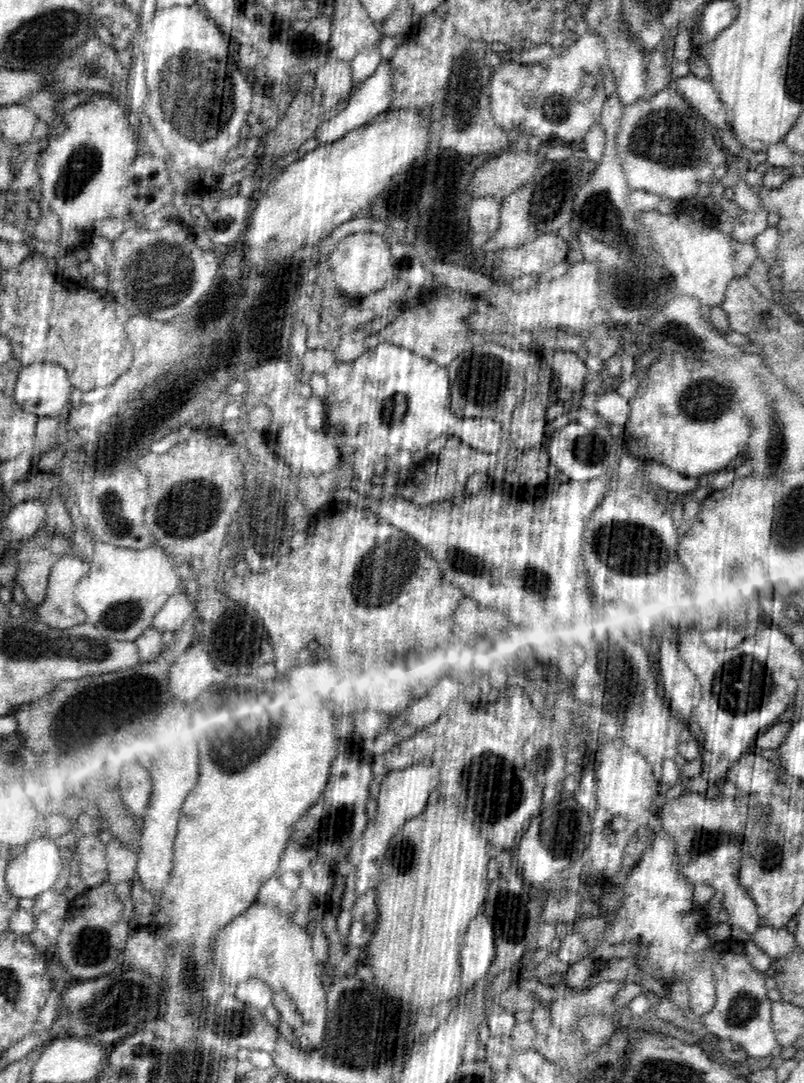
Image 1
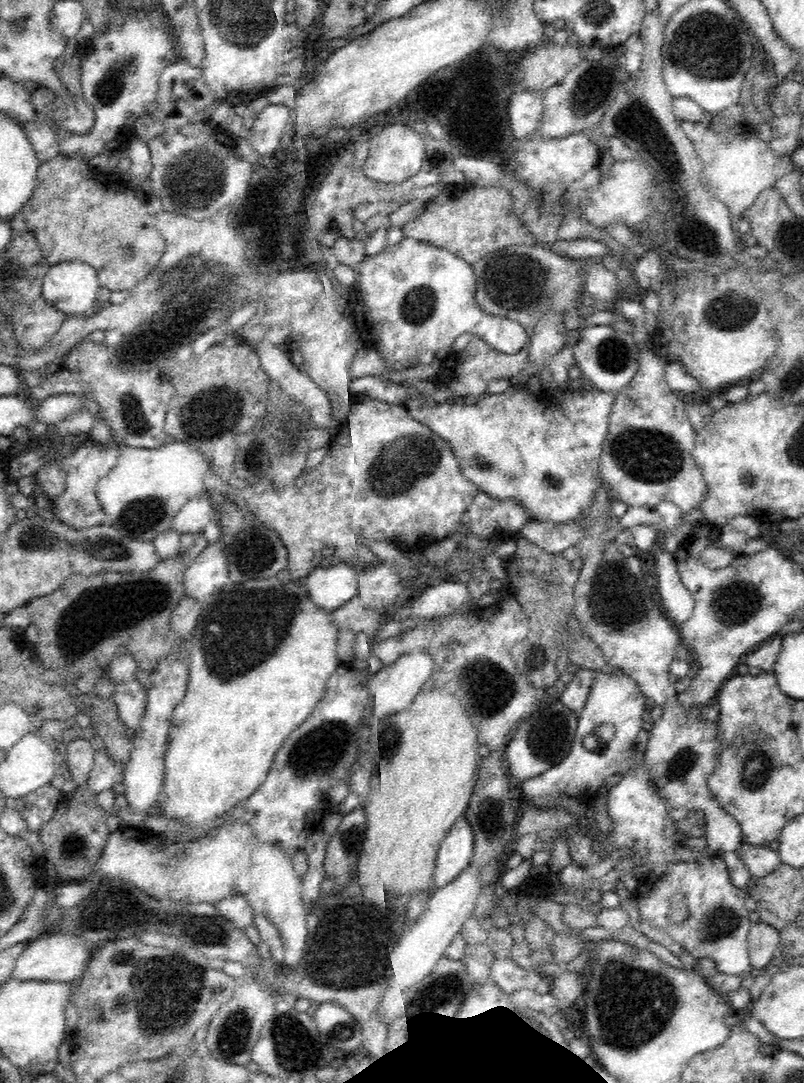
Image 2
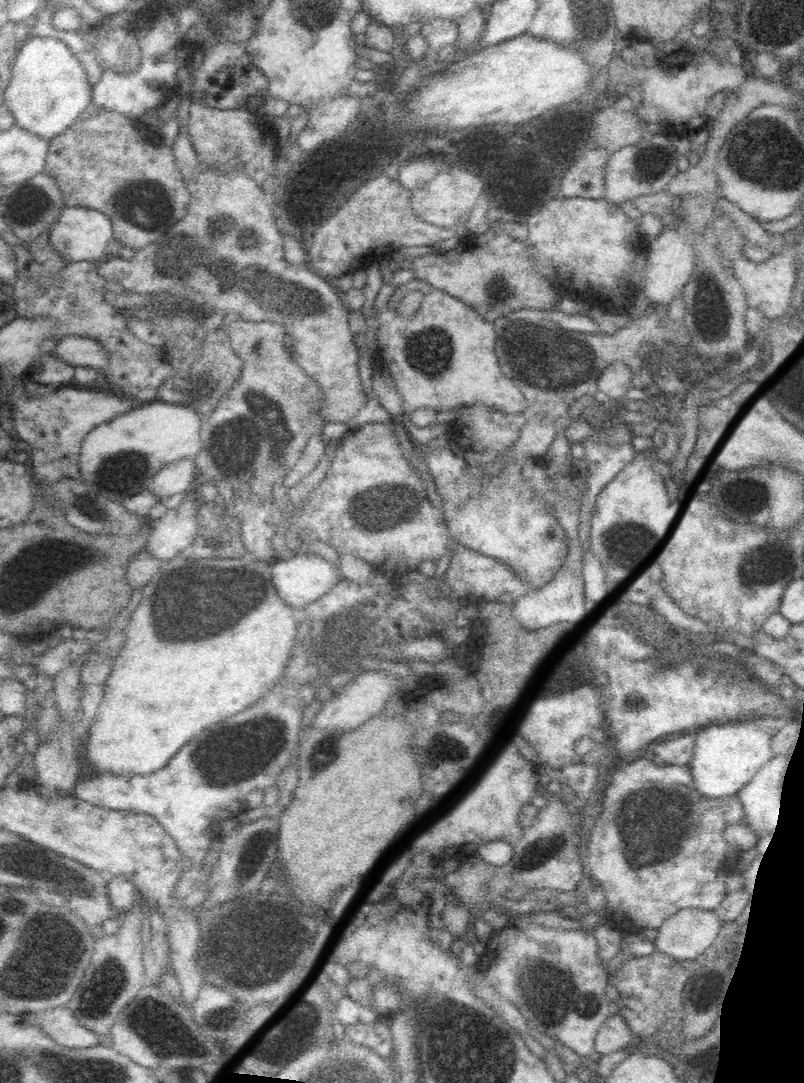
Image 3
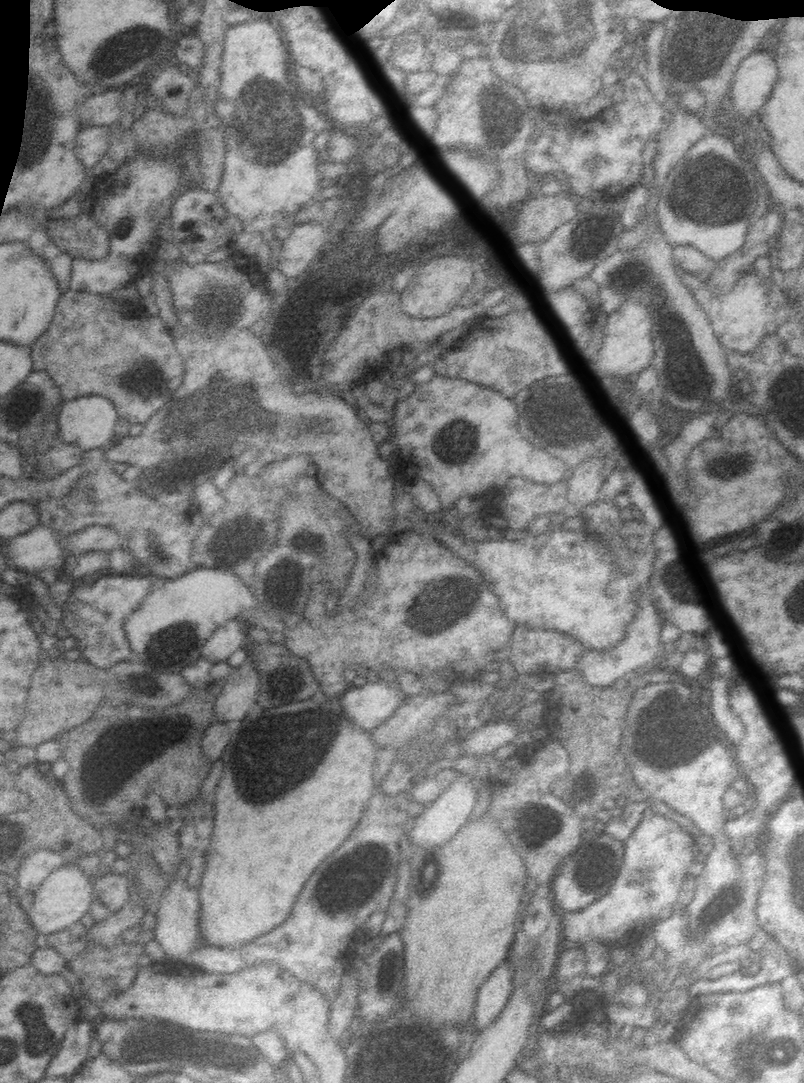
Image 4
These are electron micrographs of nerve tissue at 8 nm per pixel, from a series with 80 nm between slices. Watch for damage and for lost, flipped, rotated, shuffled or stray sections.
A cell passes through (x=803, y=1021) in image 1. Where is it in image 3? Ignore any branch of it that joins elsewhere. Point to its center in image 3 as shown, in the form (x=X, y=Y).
(x=615, y=1036)

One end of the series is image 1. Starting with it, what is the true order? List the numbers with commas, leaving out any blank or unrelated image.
1, 2, 4, 3

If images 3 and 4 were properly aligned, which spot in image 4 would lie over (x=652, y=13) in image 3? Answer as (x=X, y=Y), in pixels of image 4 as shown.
(x=565, y=85)

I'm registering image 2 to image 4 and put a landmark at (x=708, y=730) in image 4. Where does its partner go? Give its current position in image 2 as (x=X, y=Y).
(x=657, y=604)

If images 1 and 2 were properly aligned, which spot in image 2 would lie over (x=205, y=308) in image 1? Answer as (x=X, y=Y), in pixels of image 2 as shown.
(x=239, y=213)

